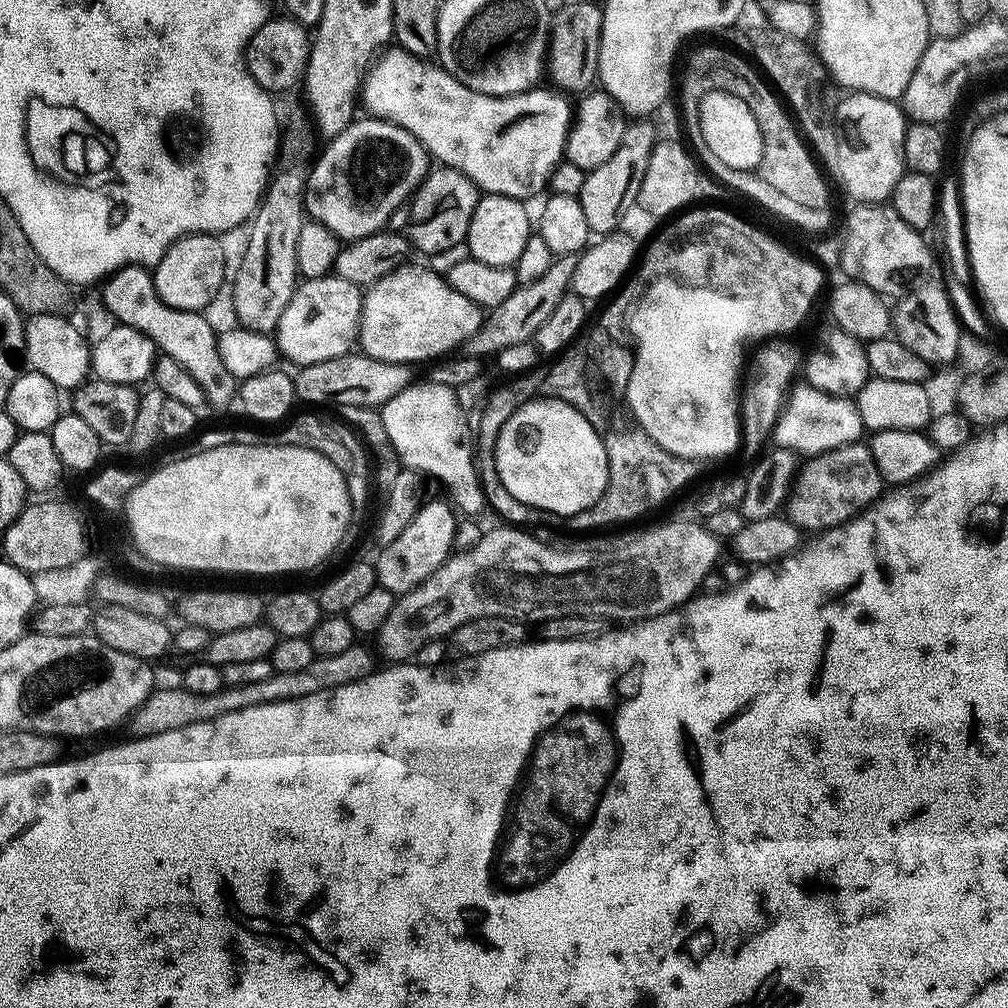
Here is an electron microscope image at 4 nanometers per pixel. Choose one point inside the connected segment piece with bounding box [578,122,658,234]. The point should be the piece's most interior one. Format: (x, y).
(608, 192)

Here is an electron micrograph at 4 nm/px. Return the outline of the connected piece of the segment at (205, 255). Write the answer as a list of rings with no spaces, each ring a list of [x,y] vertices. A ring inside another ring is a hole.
[[[195,232],[192,236],[183,236],[175,240],[162,254],[152,272],[152,281],[158,290],[158,298],[174,310],[203,313],[211,298],[218,291],[218,286],[226,276],[224,270],[224,248],[220,245],[221,237],[206,232]]]

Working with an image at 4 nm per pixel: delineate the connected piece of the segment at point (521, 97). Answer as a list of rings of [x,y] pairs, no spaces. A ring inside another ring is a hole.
[[[399,46],[389,47],[387,50],[379,53],[378,59],[369,67],[362,81],[362,100],[364,96],[364,104],[369,108],[371,115],[378,120],[388,120],[391,124],[397,124],[399,128],[405,128],[415,140],[423,146],[424,151],[428,153],[433,161],[439,162],[443,167],[456,168],[462,174],[466,174],[466,178],[470,178],[476,183],[477,188],[485,193],[493,196],[513,196],[515,200],[523,201],[524,196],[532,196],[535,192],[540,191],[549,183],[549,177],[554,172],[557,164],[559,164],[564,156],[564,142],[571,123],[572,112],[570,104],[563,100],[565,97],[560,94],[552,96],[546,92],[538,90],[539,88],[529,90],[527,92],[519,92],[513,96],[487,96],[481,92],[475,92],[465,86],[461,80],[456,80],[444,69],[439,63],[433,64],[427,59],[410,54],[405,48]]]

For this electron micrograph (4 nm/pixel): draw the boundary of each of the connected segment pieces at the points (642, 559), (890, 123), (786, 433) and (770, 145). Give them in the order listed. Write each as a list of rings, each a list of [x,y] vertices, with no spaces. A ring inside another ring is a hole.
[[[672,520],[669,524],[664,524],[661,528],[648,528],[629,548],[608,548],[605,552],[591,552],[588,548],[551,548],[548,544],[543,544],[540,540],[535,540],[531,536],[531,531],[525,530],[520,526],[501,526],[493,532],[485,531],[479,542],[477,542],[469,552],[456,552],[445,560],[433,576],[428,580],[423,580],[417,588],[411,592],[403,593],[397,599],[396,605],[392,607],[390,618],[386,618],[386,622],[381,626],[378,633],[380,639],[380,652],[385,656],[388,662],[404,662],[419,650],[423,644],[428,644],[431,640],[436,640],[439,636],[448,638],[456,628],[468,623],[474,619],[480,618],[502,618],[519,622],[527,622],[526,620],[536,620],[535,622],[543,622],[545,620],[553,620],[554,618],[562,618],[563,616],[589,616],[595,617],[597,620],[605,622],[635,622],[637,620],[648,620],[652,616],[661,616],[664,612],[671,612],[685,604],[701,591],[704,580],[708,577],[709,572],[717,567],[716,559],[720,556],[721,541],[712,533],[707,532],[703,525],[698,522],[688,520]]]
[[[852,92],[840,105],[834,108],[834,128],[836,124],[836,172],[840,175],[840,184],[853,196],[853,201],[861,204],[879,204],[887,201],[891,197],[894,186],[900,181],[901,176],[906,171],[904,162],[904,130],[906,127],[906,117],[902,111],[901,105],[895,100],[884,100],[881,96],[875,96],[869,92]]]
[[[800,382],[789,391],[780,410],[774,440],[779,447],[788,448],[797,454],[805,452],[803,455],[811,458],[819,453],[829,452],[831,448],[857,443],[861,439],[860,432],[864,431],[862,418],[851,399],[831,396],[812,384]]]
[[[771,87],[762,90],[762,98],[758,98],[758,102],[760,102],[756,106],[758,114],[754,114],[754,118],[758,118],[758,130],[762,136],[759,176],[770,182],[774,190],[778,190],[786,198],[791,198],[793,202],[811,208],[827,209],[828,184],[820,177],[820,168],[816,165],[816,160],[804,145],[805,137],[797,121],[793,119],[789,109],[782,103],[781,97]]]

